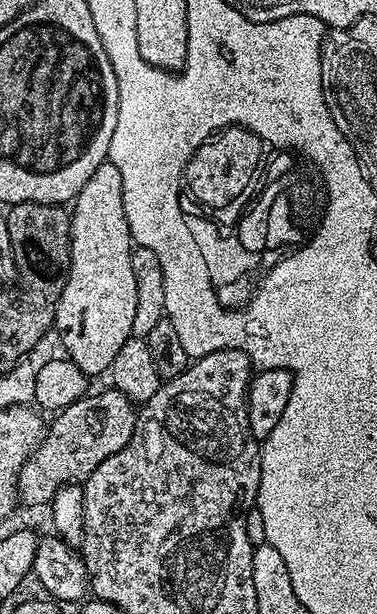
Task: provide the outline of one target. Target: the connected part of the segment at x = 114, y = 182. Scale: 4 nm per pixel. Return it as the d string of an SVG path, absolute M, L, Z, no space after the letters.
M100 164L82 186L70 208L70 259L68 274L64 278L62 294L55 300L55 323L58 334L65 342L67 359L83 370L84 375L95 378L99 372L107 373L114 362L116 349L122 346L126 334L132 330L132 308L138 306L138 286L134 282L132 250L134 241L122 206L122 180L115 164Z

